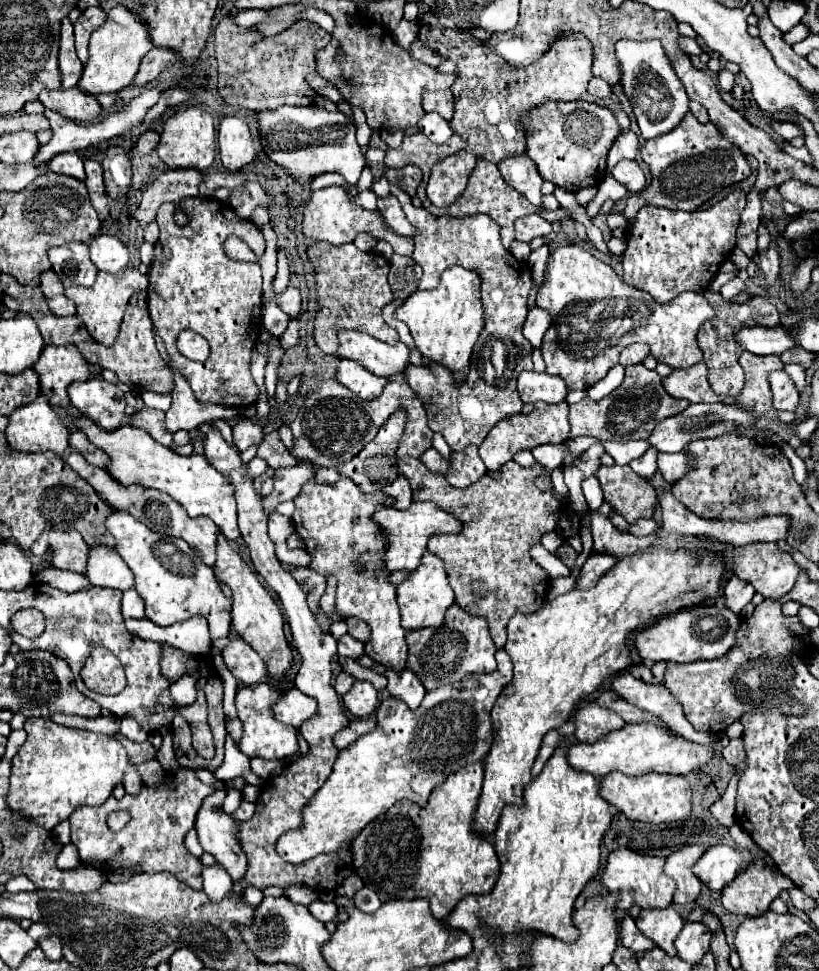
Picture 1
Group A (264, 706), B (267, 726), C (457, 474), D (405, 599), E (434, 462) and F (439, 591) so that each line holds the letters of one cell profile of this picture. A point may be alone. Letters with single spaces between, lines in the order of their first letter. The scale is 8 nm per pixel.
A B
C
D F
E

